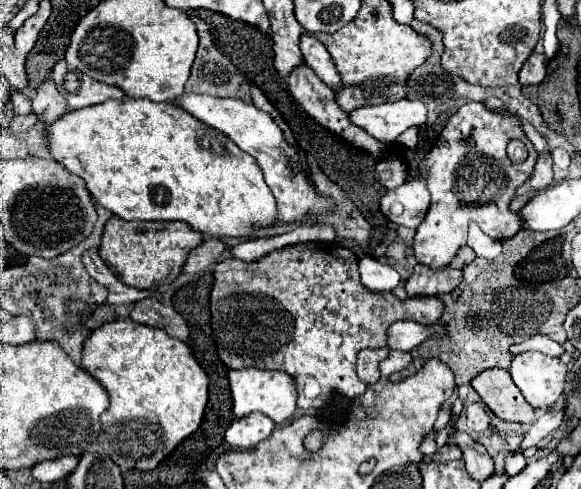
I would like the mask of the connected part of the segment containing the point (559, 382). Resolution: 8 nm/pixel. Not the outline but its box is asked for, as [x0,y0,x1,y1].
[509,351,565,409]

